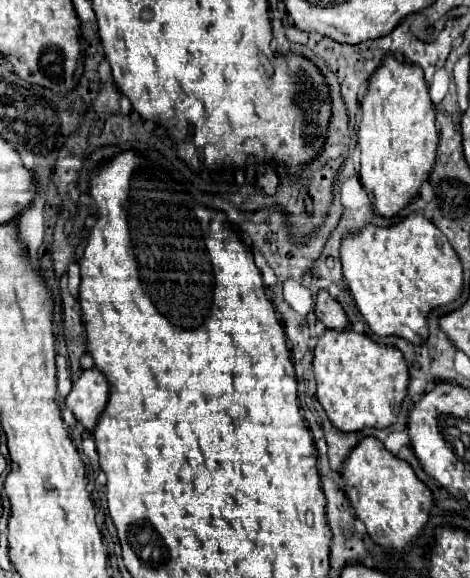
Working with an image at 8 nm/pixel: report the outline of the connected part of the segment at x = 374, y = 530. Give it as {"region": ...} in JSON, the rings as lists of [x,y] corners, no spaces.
{"region":[[[364,438],[346,458],[342,478],[346,482],[346,496],[356,516],[366,524],[370,538],[382,548],[406,552],[422,534],[434,504],[432,492],[416,478],[414,470],[390,454],[380,440]]]}

